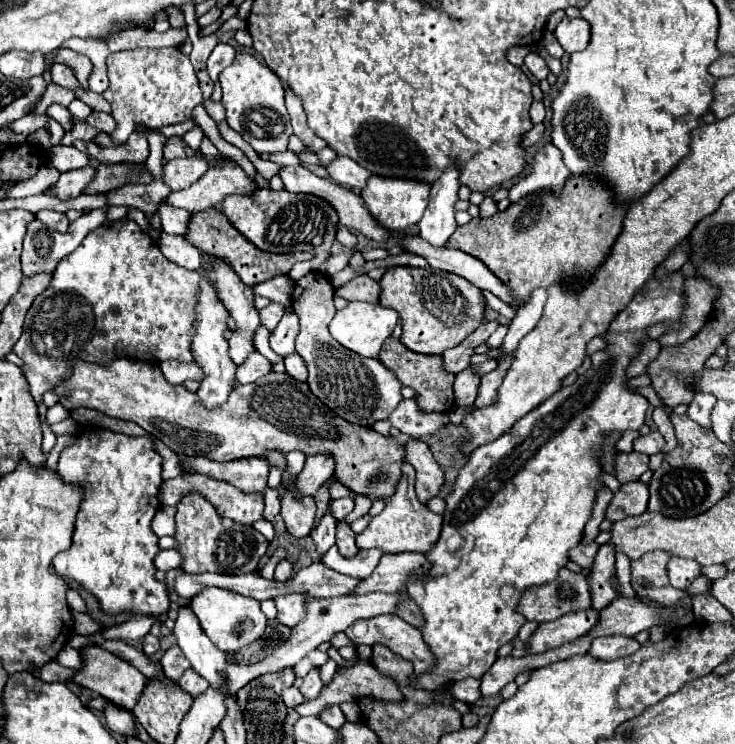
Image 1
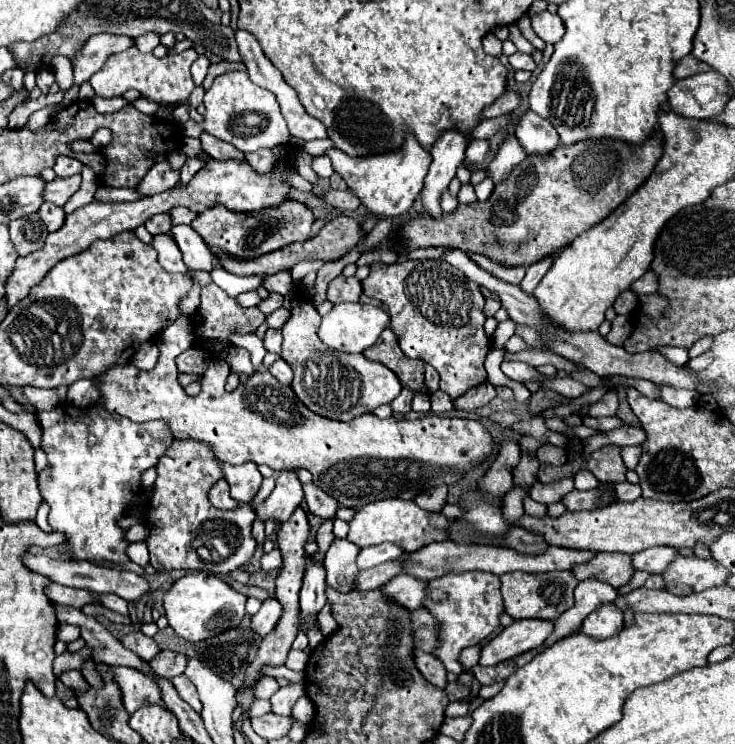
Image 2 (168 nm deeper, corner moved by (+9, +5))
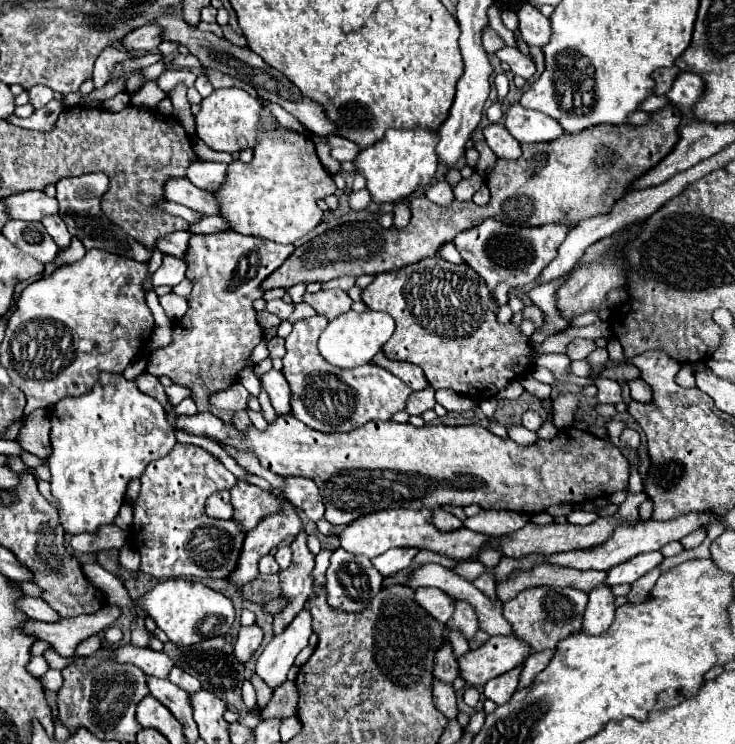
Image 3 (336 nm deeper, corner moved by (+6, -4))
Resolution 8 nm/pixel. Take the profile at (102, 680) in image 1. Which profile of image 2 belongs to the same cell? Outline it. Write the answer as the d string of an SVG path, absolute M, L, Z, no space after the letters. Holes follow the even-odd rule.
M111 667L111 671L115 675L115 681L121 687L123 703L125 703L125 709L129 711L129 715L133 715L143 705L165 707L165 703L161 699L161 689L151 677L137 673L135 669L127 669L127 667Z

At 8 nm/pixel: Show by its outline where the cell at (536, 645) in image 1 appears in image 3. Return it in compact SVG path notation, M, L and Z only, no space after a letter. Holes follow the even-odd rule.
M516 634L492 636L484 646L458 658L460 676L472 686L484 686L488 680L520 666L532 648Z

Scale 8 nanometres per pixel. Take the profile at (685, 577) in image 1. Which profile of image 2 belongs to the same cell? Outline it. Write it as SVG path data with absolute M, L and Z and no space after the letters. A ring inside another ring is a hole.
M651 547L643 549L639 553L631 555L631 565L633 569L643 569L655 575L661 575L665 567L675 559L677 551L673 547Z

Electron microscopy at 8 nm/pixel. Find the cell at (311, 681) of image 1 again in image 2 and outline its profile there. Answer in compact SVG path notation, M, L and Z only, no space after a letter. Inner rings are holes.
M301 683L281 687L275 693L275 697L271 697L271 713L275 713L275 715L291 715L291 709L293 709L295 701L301 695L303 695L303 685Z

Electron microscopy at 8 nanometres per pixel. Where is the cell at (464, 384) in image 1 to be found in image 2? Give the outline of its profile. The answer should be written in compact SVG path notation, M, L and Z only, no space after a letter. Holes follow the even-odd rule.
M403 259L393 265L373 263L371 273L361 283L361 287L367 297L375 297L385 305L385 309L391 317L389 329L395 333L401 351L411 359L421 359L421 361L429 363L431 367L435 367L441 377L441 389L451 399L461 397L471 387L477 387L487 379L483 363L491 349L491 337L487 337L487 333L483 329L485 297L481 295L481 287L477 283L473 283L471 279L467 279L459 269L455 269L453 265L449 265L441 259L425 259L425 261Z

